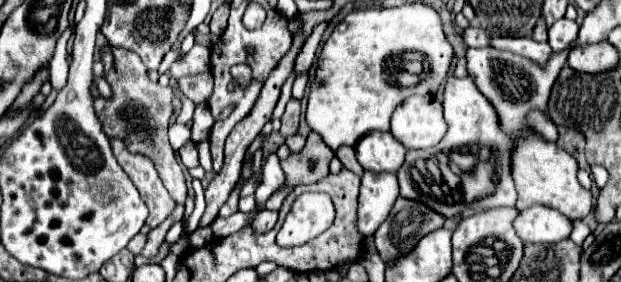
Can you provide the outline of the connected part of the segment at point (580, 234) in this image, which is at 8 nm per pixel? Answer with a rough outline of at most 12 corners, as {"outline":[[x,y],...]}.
{"outline":[[572,221],[570,239],[576,245],[590,235],[590,227],[580,221]]}

